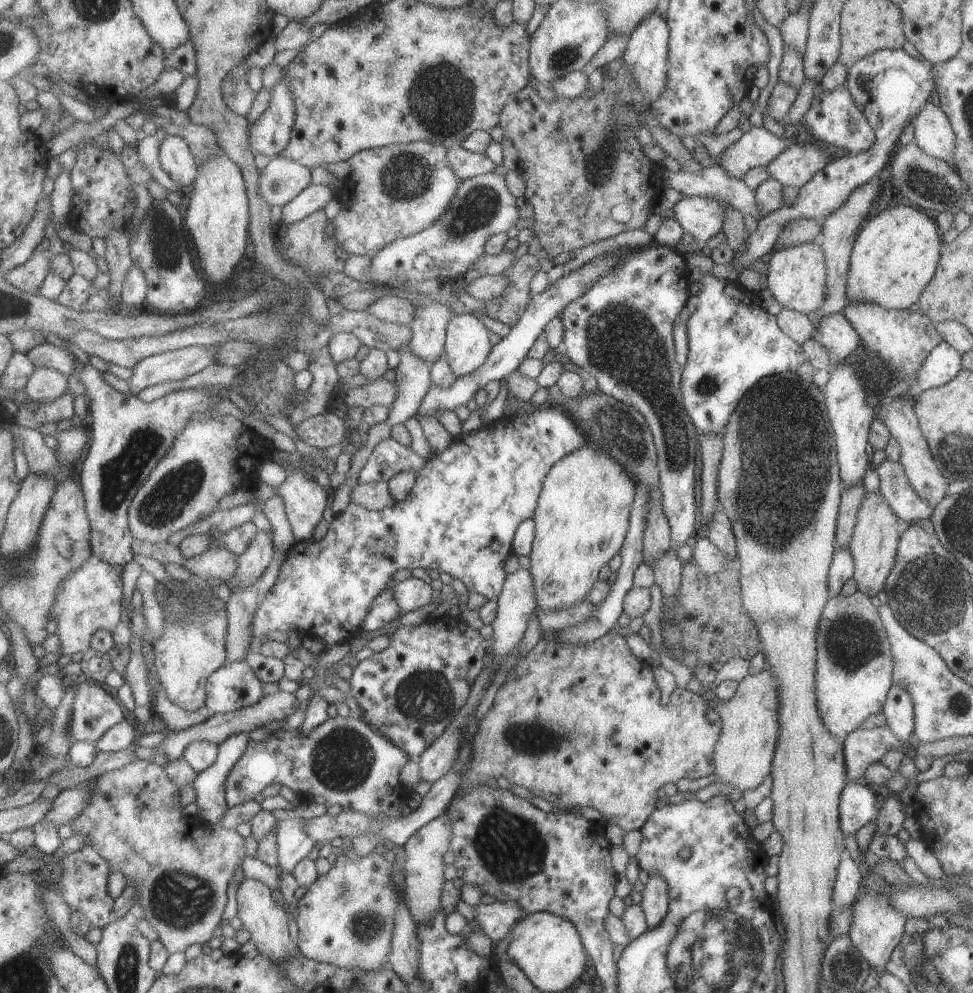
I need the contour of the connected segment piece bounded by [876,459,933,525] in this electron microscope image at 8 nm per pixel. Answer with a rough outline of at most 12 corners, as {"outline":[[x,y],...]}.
{"outline":[[900,461],[876,470],[882,496],[902,524],[932,516]]}

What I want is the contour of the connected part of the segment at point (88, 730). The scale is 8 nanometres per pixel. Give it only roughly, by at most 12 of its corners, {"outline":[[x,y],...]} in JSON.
{"outline":[[77,679],[72,744],[97,743],[126,720],[106,688]]}

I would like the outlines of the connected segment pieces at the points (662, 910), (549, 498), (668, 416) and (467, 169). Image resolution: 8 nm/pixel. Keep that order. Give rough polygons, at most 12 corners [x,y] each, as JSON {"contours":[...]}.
{"contours":[[[648,874],[640,905],[651,930],[670,909],[668,884]],[[595,445],[546,478],[531,558],[540,608],[584,603],[637,498]],[[685,255],[620,256],[565,351],[646,418],[672,552],[695,534],[699,434],[673,325]],[[451,149],[452,168],[464,181],[493,173],[488,154]]]}

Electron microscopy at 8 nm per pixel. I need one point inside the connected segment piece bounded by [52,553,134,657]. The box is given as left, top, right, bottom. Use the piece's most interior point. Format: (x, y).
(92, 599)

